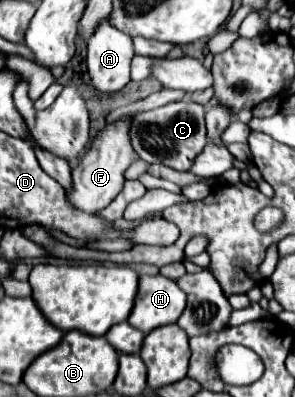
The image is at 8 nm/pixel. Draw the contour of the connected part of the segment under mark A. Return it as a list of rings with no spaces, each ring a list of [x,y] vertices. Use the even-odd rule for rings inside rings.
[[[108,17],[98,23],[88,43],[88,75],[100,93],[116,93],[130,81],[130,61],[134,57],[132,39],[110,27]]]

